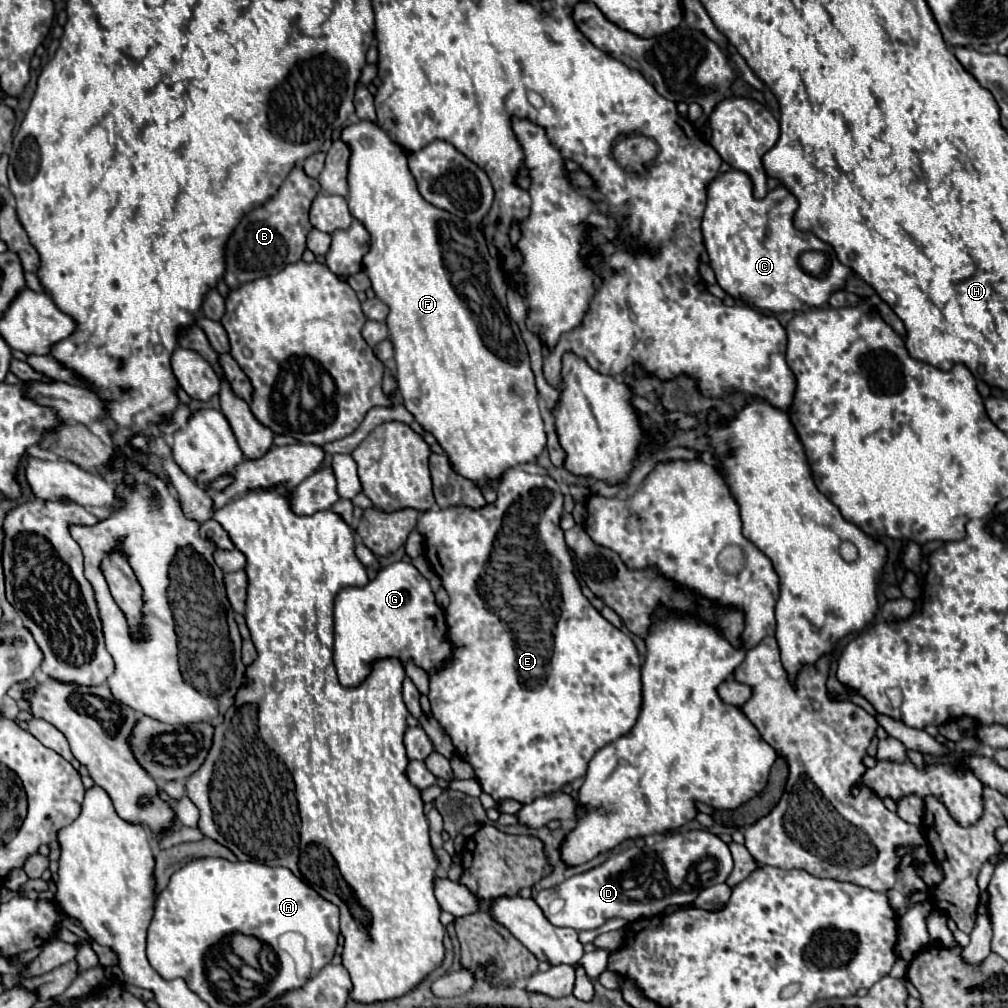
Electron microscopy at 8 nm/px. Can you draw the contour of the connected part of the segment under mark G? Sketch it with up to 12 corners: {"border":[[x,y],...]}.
{"border":[[405,561],[335,599],[333,661],[355,687],[379,657],[451,657],[445,613]]}

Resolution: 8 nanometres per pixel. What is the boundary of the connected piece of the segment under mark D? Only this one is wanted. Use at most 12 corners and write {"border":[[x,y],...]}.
{"border":[[709,831],[671,833],[533,899],[583,931],[689,905],[733,871]]}

